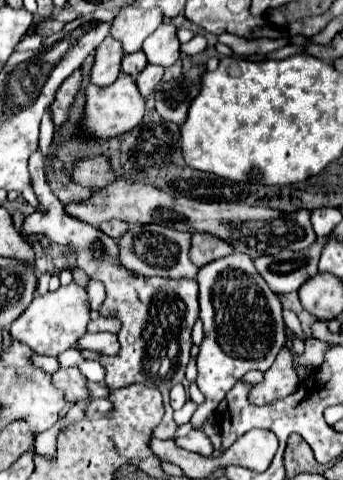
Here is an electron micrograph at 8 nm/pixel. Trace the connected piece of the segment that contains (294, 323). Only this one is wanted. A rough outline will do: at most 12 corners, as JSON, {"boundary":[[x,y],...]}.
{"boundary":[[284,311],[284,321],[290,331],[294,331],[302,341],[306,333],[300,319],[292,311]]}

